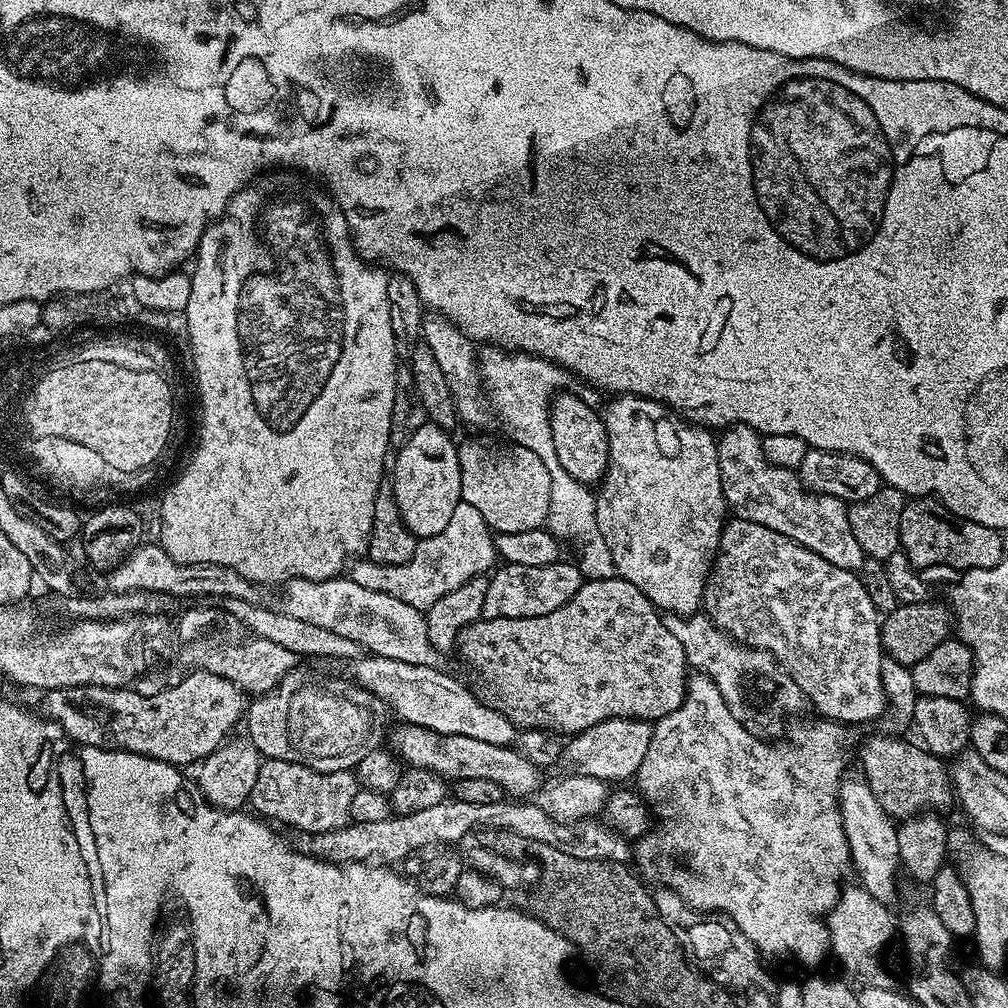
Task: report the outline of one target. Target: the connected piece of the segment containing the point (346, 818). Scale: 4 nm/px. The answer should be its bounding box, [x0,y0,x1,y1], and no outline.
[250,759,358,832]

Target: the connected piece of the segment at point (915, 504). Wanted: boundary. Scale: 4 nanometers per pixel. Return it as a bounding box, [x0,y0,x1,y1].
[900,498,1005,573]

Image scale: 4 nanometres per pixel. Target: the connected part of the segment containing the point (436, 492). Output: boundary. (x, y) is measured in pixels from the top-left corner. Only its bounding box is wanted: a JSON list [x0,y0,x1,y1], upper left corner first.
[390,422,461,538]

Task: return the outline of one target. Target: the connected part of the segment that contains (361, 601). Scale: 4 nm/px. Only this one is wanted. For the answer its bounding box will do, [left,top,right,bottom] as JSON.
[278,578,426,662]

